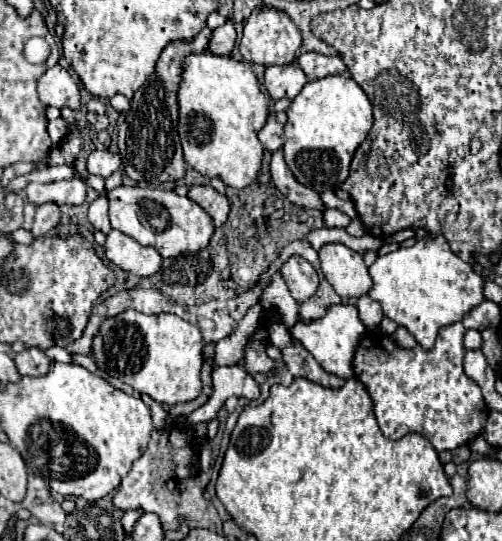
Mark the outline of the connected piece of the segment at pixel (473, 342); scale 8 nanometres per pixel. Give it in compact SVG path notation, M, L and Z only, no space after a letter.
M468 330L468 332L466 332L466 336L464 336L464 346L466 346L468 350L478 350L478 348L482 348L482 344L484 344L484 340L482 340L482 334L480 334L478 330Z

